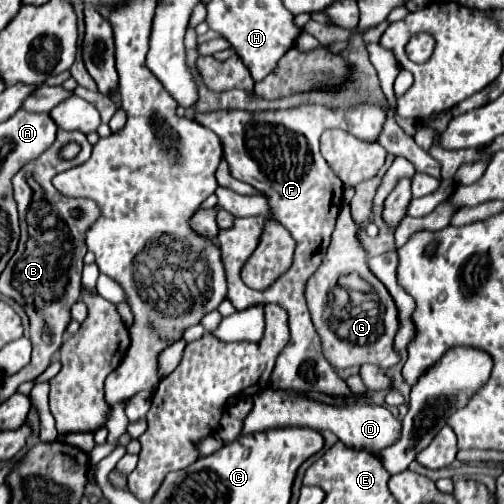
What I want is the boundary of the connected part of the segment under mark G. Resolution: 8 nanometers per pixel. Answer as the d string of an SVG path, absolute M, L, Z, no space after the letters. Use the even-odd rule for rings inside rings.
M347 203L341 207L328 254L306 286L308 310L322 338L324 356L328 356L328 362L336 370L362 364L374 364L380 370L388 370L400 360L400 354L392 348L392 336L396 336L396 328L400 326L396 304L386 286L368 268L366 250L358 240L361 225L354 222ZM338 288L348 292L344 304L338 302Z

